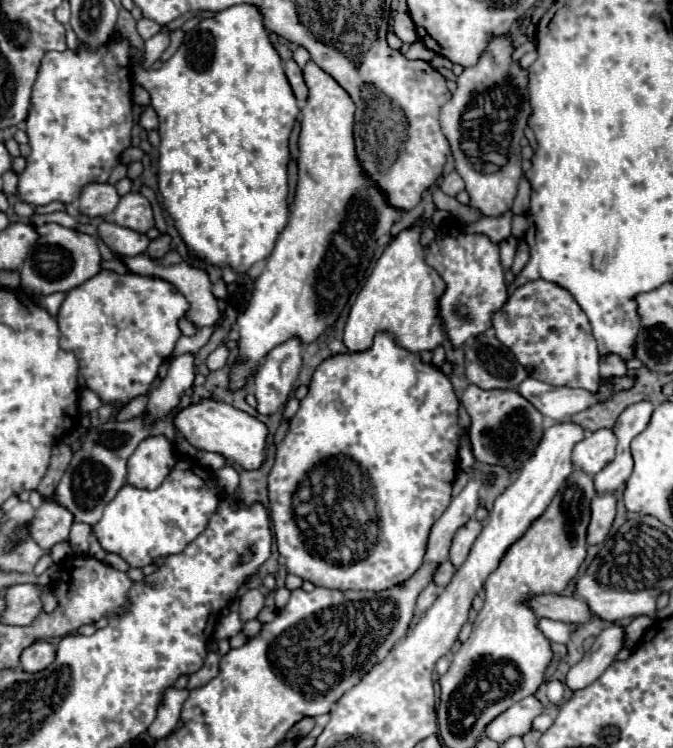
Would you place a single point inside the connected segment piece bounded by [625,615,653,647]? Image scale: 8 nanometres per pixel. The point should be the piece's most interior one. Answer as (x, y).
(635, 629)

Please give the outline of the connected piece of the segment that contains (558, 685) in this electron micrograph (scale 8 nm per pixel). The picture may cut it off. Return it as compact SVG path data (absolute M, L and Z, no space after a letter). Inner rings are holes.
M549 681L547 683L547 697L549 697L549 701L553 703L553 705L557 705L557 703L561 703L561 699L563 699L563 683L561 681Z

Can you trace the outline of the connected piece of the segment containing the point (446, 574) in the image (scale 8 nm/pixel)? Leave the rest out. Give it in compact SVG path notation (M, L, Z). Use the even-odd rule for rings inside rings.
M449 561L441 563L441 565L437 567L437 573L435 573L435 583L437 583L437 587L443 589L443 587L451 581L453 573L455 573L455 567L453 567Z

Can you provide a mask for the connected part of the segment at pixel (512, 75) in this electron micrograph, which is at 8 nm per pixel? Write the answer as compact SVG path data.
M509 33L501 37L493 37L489 41L485 53L479 57L477 65L463 69L457 77L457 91L441 107L441 129L449 139L451 153L455 159L455 171L463 177L465 189L471 197L471 205L477 207L483 215L503 215L511 209L513 199L517 195L517 183L521 179L521 139L525 137L525 127L531 117L529 105L529 75L517 61L513 61L513 41Z

